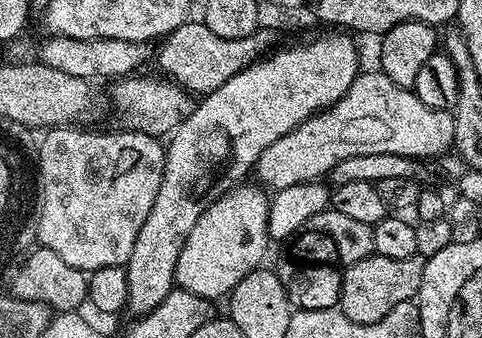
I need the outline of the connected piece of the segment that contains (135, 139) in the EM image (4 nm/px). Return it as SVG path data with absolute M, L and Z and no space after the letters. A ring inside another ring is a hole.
M65 126L62 128L49 128L43 133L44 141L40 144L40 162L38 169L42 174L44 183L43 200L43 225L40 228L42 237L51 248L60 252L59 258L69 266L74 266L86 274L98 271L102 267L118 267L127 265L130 258L130 250L134 250L134 238L138 238L138 230L142 230L142 222L146 222L146 214L150 214L150 206L154 206L154 198L158 198L158 186L162 186L162 174L164 173L165 145L159 139L145 132L83 132L80 126Z

